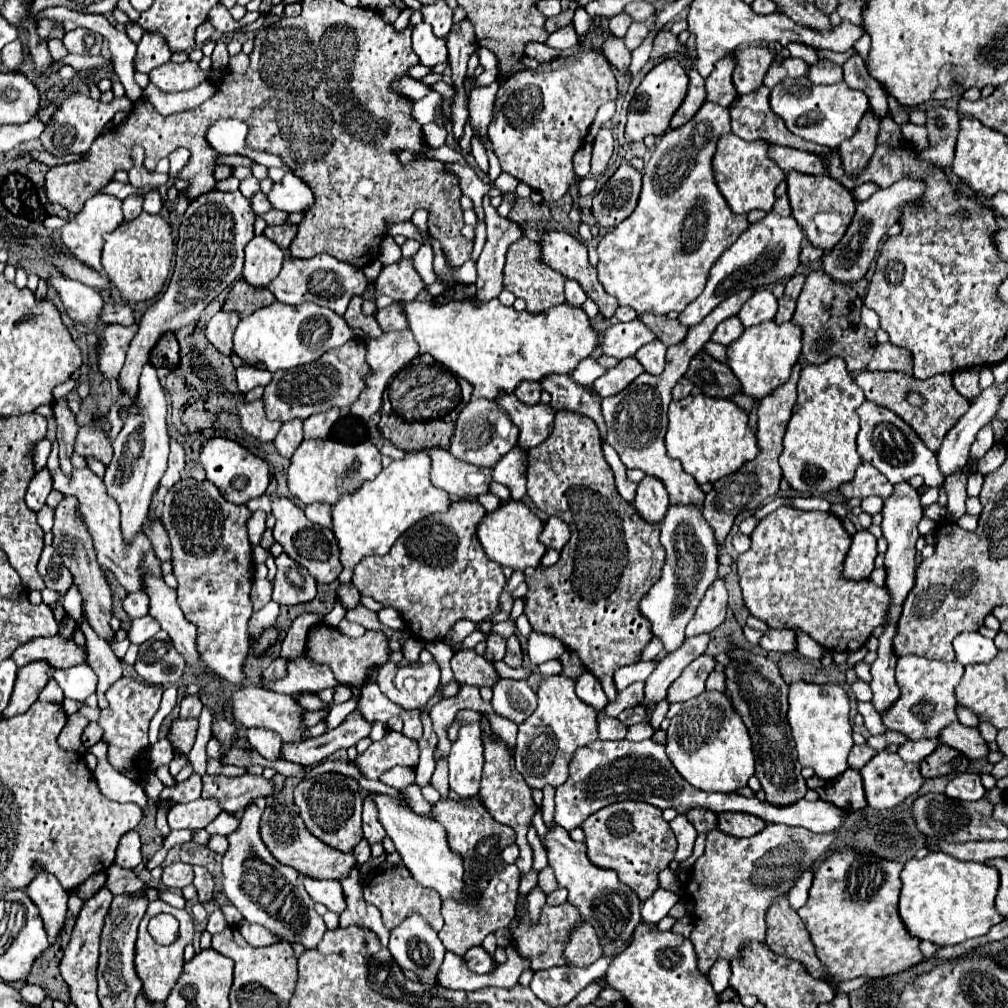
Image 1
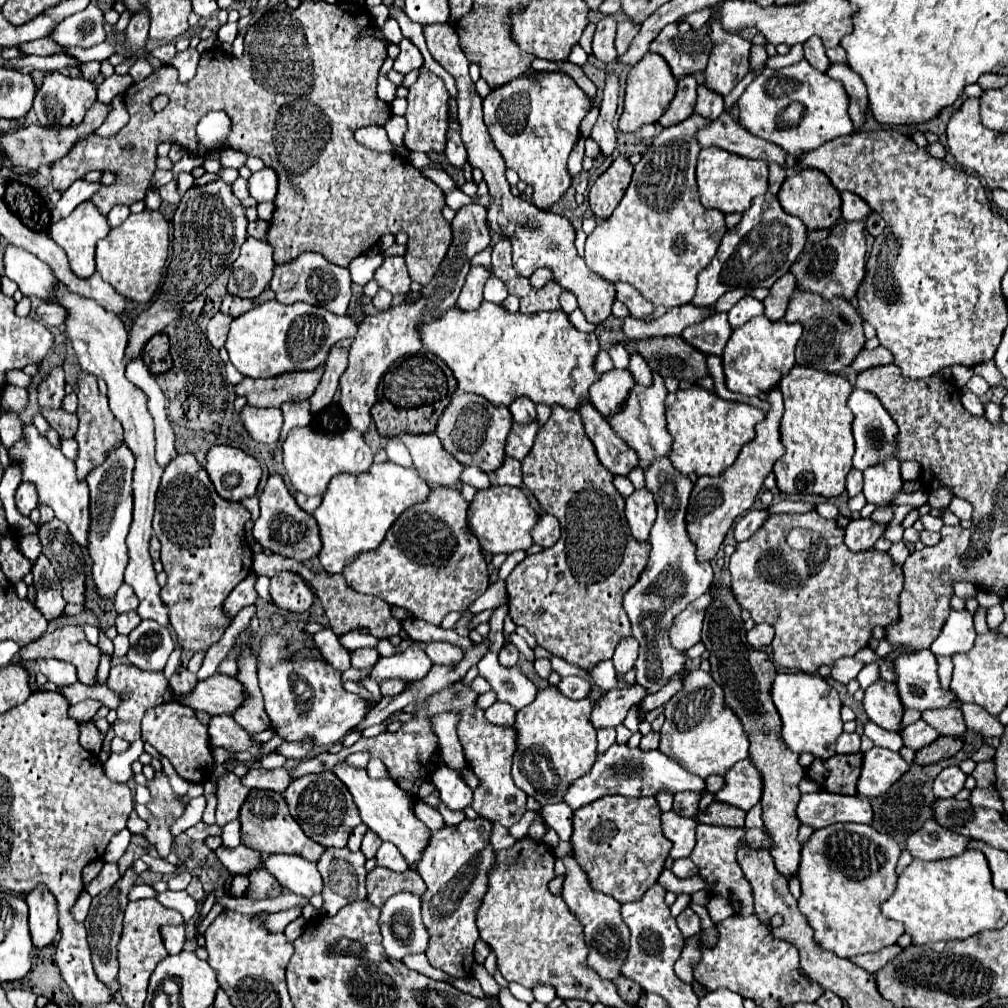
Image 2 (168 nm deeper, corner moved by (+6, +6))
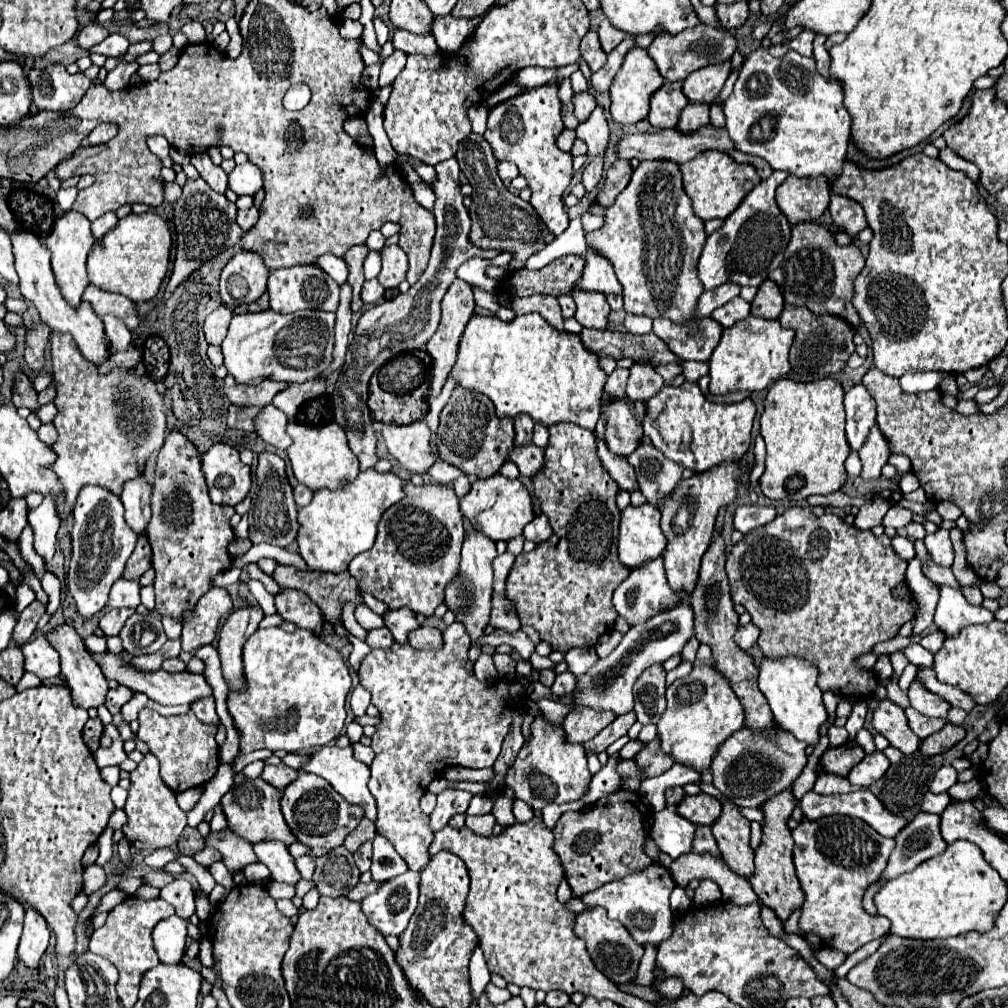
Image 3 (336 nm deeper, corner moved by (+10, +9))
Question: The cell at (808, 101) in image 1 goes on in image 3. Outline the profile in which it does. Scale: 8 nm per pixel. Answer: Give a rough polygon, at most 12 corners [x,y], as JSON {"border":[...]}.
{"border":[[754,49],[724,103],[734,149],[832,185],[852,117],[796,51]]}

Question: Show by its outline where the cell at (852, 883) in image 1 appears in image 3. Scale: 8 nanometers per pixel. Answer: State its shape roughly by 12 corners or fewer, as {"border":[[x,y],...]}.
{"border":[[858,817],[794,831],[800,927],[854,953],[886,917],[862,907],[894,839]]}

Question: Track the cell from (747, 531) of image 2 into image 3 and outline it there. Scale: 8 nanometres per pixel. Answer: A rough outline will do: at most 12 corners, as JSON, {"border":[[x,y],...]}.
{"border":[[738,507],[734,527],[742,533],[776,519],[774,507]]}

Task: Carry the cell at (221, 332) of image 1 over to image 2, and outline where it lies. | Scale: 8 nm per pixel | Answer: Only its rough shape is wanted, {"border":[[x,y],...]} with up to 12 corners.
{"border":[[218,312],[208,322],[208,340],[222,348],[232,318]]}

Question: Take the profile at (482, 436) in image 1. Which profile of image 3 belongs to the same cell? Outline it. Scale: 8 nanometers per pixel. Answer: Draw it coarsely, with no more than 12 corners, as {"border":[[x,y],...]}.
{"border":[[456,387],[440,413],[440,459],[496,475],[514,421],[482,393]]}

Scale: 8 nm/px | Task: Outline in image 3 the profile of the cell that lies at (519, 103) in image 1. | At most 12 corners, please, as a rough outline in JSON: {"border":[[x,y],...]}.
{"border":[[558,85],[534,87],[488,113],[484,139],[518,165],[546,229],[570,221],[562,191],[572,157]]}

